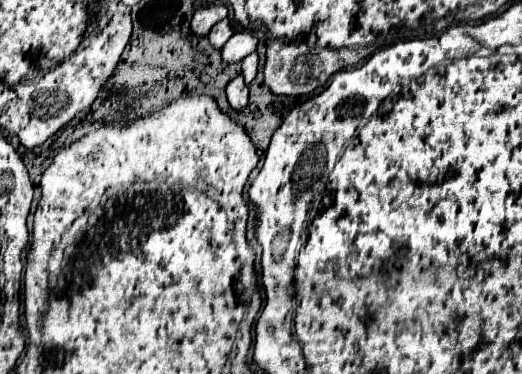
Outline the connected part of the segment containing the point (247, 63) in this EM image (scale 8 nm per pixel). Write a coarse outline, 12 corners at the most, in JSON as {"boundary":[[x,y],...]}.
{"boundary":[[250,53],[242,61],[242,77],[250,85],[258,71],[258,55]]}

